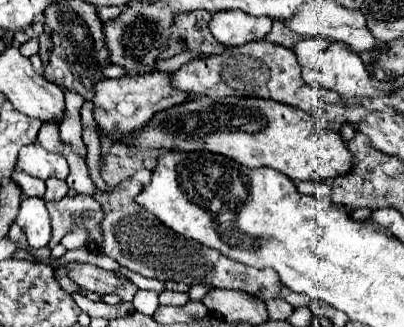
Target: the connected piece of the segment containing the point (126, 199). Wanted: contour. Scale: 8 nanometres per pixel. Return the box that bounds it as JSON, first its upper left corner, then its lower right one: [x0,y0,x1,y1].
[96,180,280,300]

